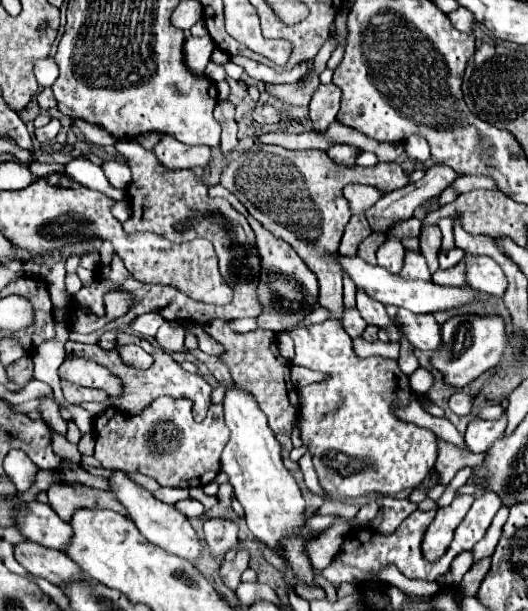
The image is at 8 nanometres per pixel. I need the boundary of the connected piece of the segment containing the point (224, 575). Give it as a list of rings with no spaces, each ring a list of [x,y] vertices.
[[[239,549],[237,551],[237,557],[233,561],[225,561],[219,569],[219,577],[223,579],[223,583],[235,591],[237,585],[241,583],[241,573],[247,569],[247,563],[249,563],[249,553],[245,549]]]

